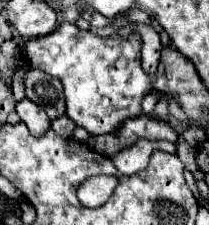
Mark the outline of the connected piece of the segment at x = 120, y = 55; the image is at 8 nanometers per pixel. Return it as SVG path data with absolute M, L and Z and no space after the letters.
M63 22L53 34L29 40L23 50L33 68L63 82L67 116L89 134L113 134L125 120L143 114L141 102L151 94L153 86L141 68L141 38L137 34L127 38L101 38L93 32L79 30L75 24Z

